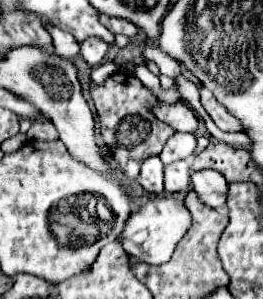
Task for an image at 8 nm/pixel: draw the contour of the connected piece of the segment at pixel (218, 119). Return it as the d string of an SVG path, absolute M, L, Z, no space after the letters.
M199 83L199 91L201 91L201 103L203 103L205 111L211 115L211 119L215 121L215 125L217 125L219 129L223 129L223 131L243 131L243 129L245 129L245 127L241 125L241 121L239 121L235 115L231 115L231 113L215 99L215 95L211 93L211 89L207 89L205 85Z

